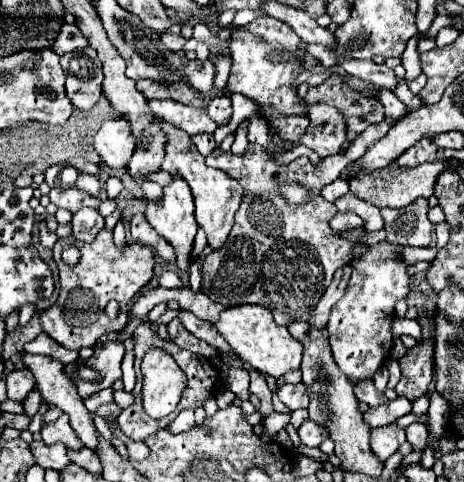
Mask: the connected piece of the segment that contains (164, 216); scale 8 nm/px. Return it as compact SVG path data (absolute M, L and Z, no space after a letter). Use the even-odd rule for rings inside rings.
M175 176L173 184L163 188L163 200L161 204L147 204L145 210L145 218L151 224L153 230L157 230L159 236L163 236L173 248L175 248L175 256L177 256L177 266L181 272L187 272L191 266L191 252L193 252L193 240L197 234L197 222L195 222L195 208L193 208L193 198L191 198L191 188L187 186L187 182L183 182L181 178Z

